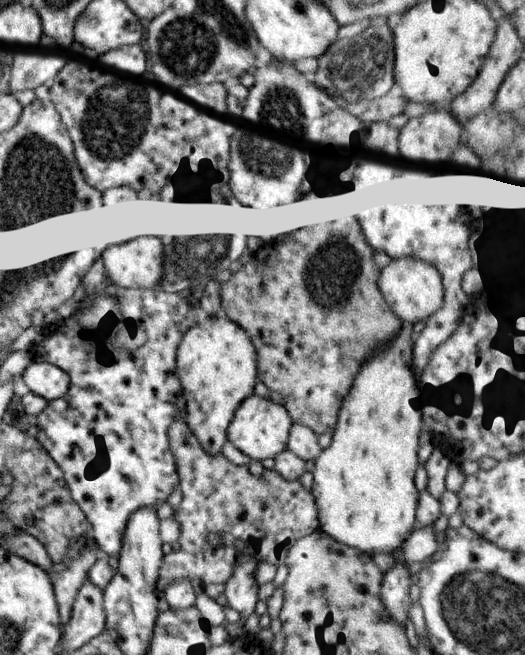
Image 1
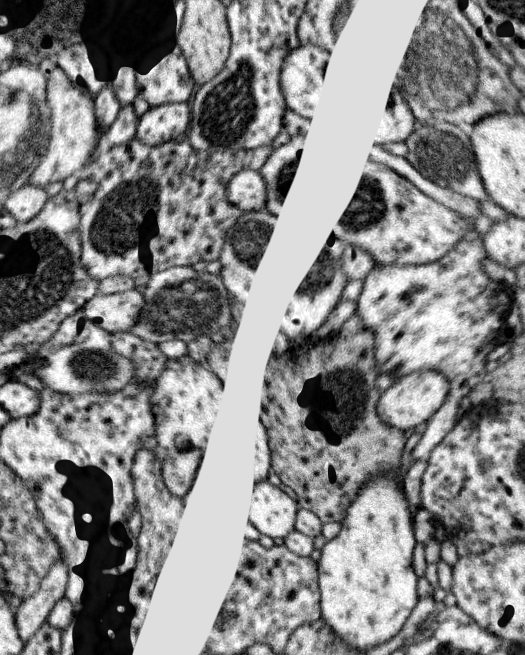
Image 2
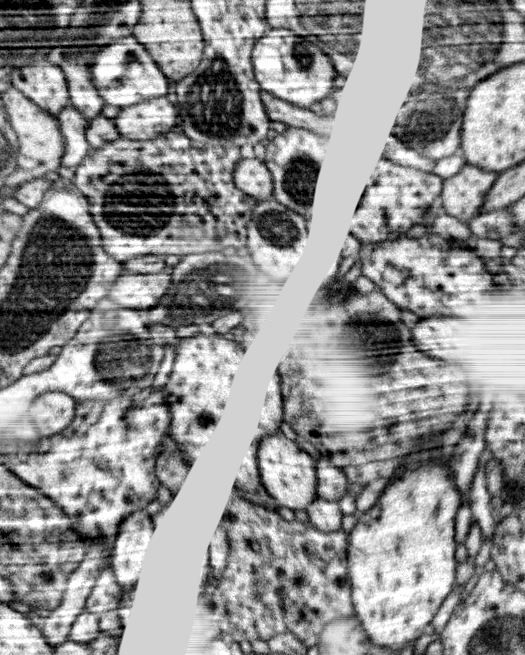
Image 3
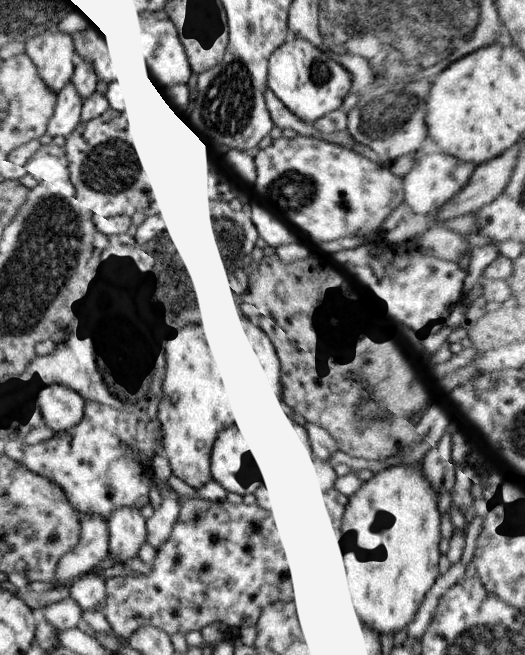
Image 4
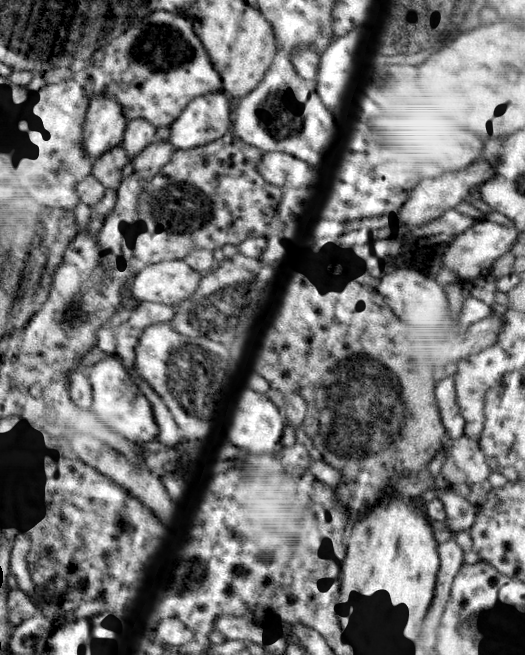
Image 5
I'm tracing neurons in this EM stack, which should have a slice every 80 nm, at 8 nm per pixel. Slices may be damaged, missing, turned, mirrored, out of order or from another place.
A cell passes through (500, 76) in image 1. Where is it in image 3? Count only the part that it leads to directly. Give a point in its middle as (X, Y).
(514, 184)

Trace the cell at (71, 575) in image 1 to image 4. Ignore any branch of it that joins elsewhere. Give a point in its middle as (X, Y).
(92, 547)

